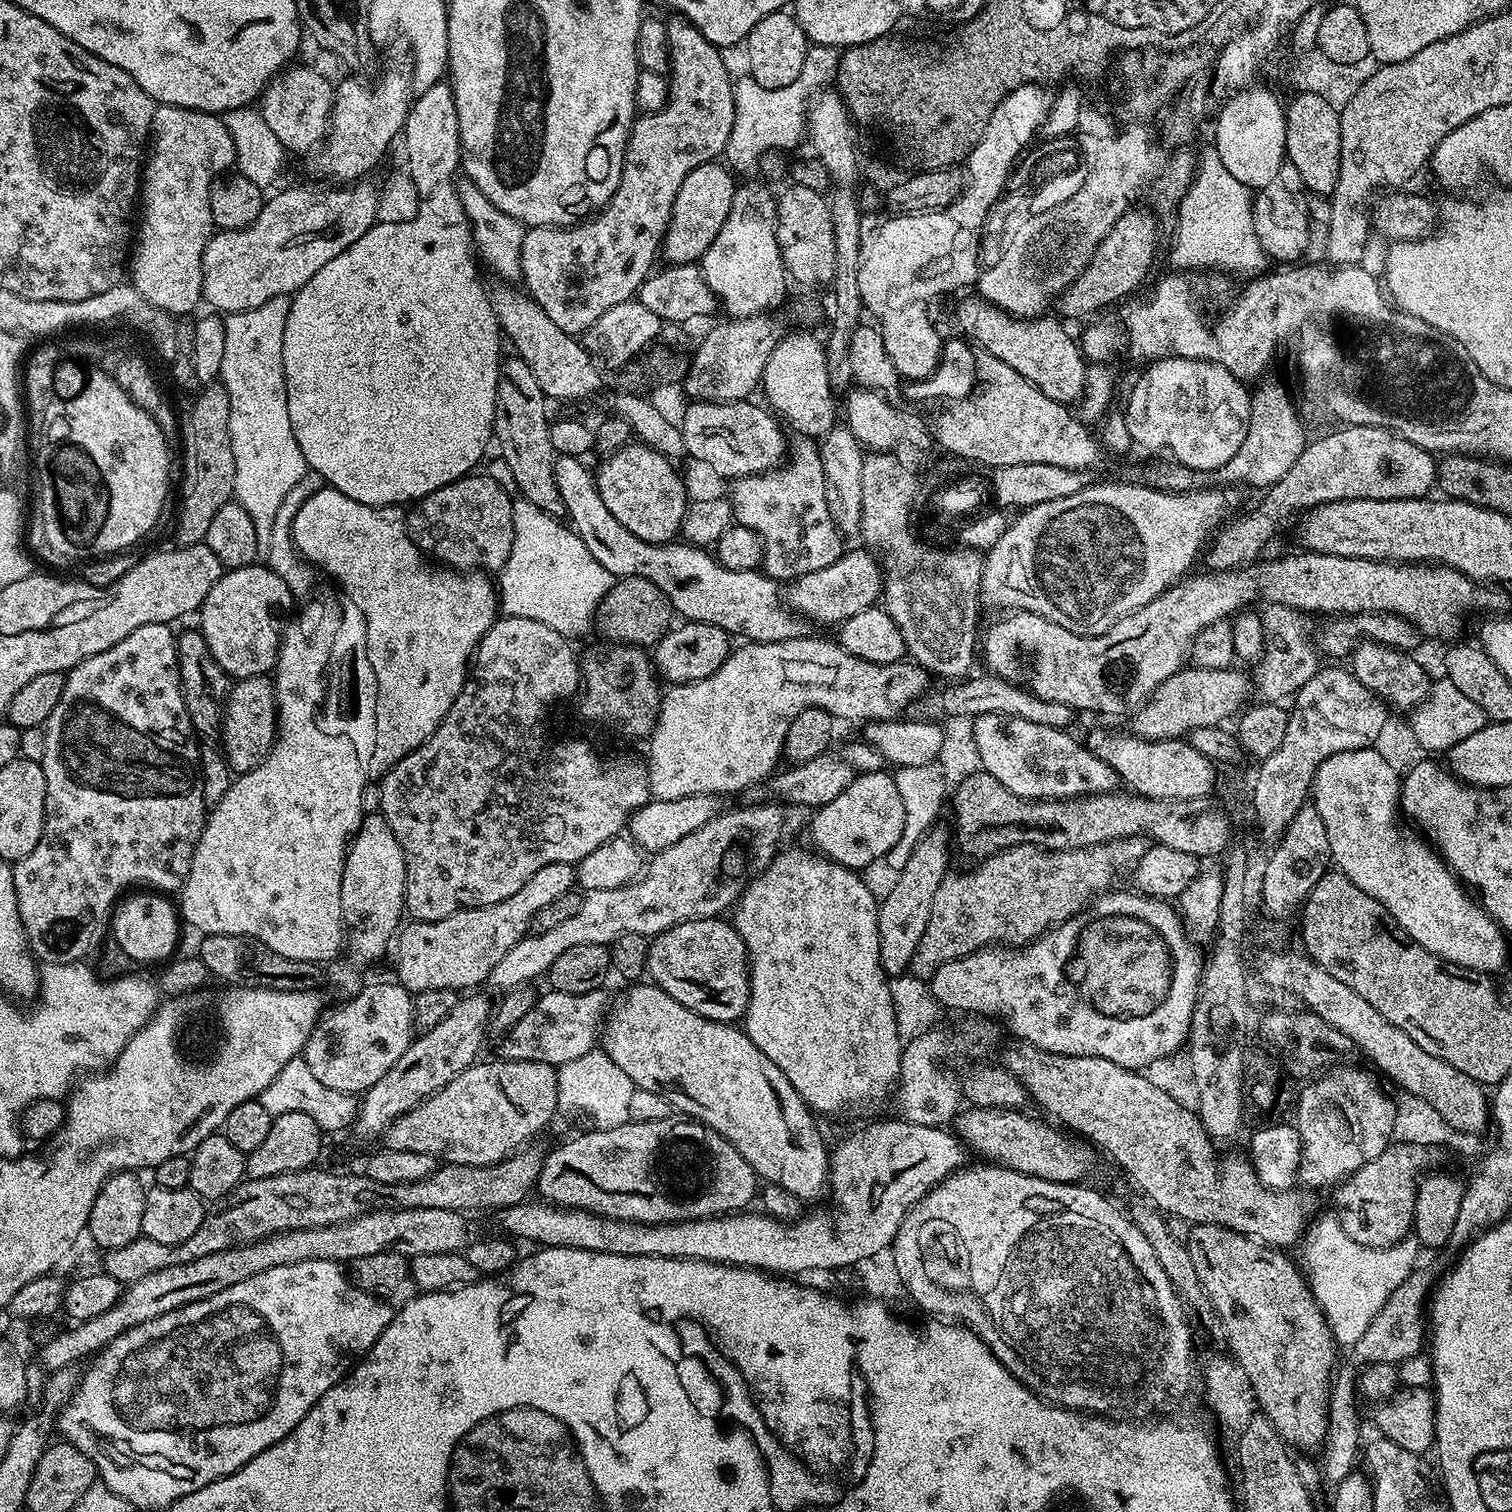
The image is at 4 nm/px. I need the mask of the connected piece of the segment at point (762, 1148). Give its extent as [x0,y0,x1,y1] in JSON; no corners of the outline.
[602,982,830,1202]

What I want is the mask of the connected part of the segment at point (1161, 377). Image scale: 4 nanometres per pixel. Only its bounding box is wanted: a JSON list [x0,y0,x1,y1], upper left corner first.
[1122,356,1252,472]

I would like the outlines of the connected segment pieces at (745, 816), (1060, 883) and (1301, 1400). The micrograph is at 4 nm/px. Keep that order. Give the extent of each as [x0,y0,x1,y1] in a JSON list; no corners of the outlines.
[[487,802,785,992],[911,836,1149,978],[1187,1224,1337,1454]]

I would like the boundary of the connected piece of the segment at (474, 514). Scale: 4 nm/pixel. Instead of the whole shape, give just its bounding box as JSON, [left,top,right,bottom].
[407,474,514,574]

